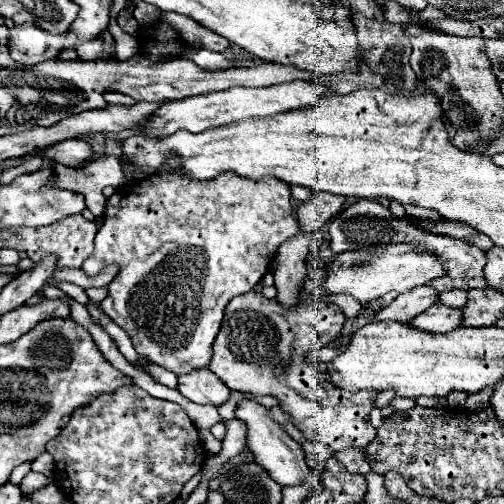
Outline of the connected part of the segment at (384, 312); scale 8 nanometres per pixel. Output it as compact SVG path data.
M420 286L410 292L400 294L390 306L374 312L374 320L394 320L394 322L410 322L414 316L422 314L426 308L438 302L438 292L430 286Z

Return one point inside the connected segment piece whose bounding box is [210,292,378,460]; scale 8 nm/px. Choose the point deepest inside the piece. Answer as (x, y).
(262, 347)

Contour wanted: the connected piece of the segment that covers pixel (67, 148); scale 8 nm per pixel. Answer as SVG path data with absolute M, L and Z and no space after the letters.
M72 138L72 140L64 140L56 146L52 146L50 150L42 150L44 160L48 160L48 164L62 164L66 168L80 168L84 166L88 160L92 160L92 148L88 142L80 140L80 138Z

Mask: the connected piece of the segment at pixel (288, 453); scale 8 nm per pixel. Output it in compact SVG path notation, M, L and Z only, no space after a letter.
M242 400L238 404L238 408L234 410L236 418L242 420L248 428L246 434L246 446L254 452L256 462L260 466L264 466L268 470L268 474L280 484L280 486L298 486L298 484L306 484L310 478L310 468L306 464L306 456L304 450L300 448L298 442L294 442L282 428L278 422L274 422L268 416L268 408L260 406L258 402L252 400Z

